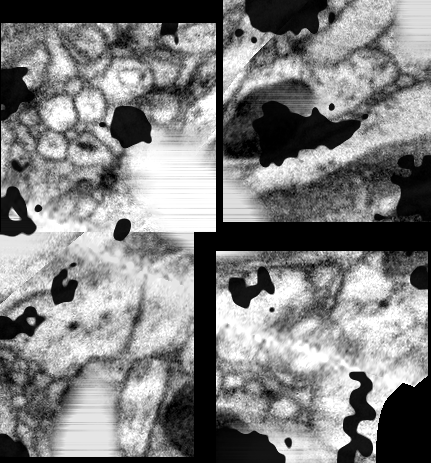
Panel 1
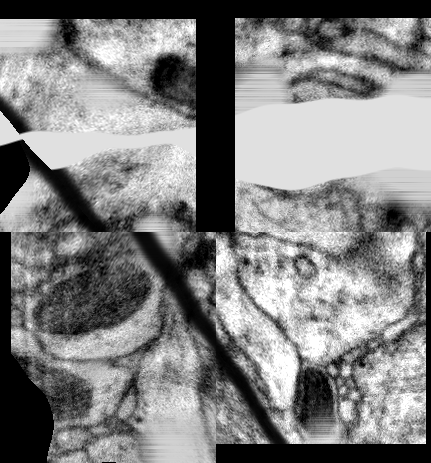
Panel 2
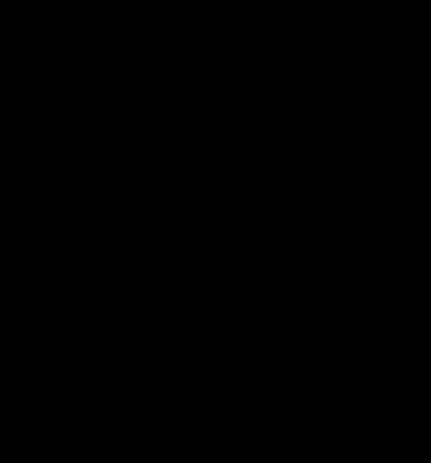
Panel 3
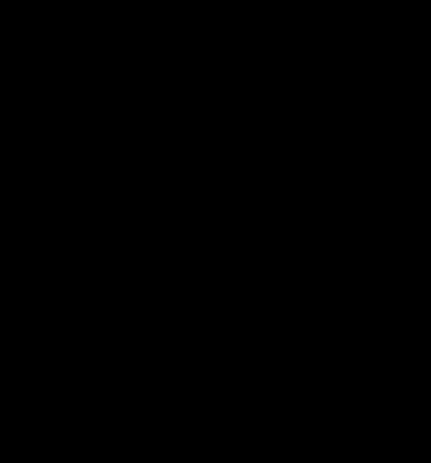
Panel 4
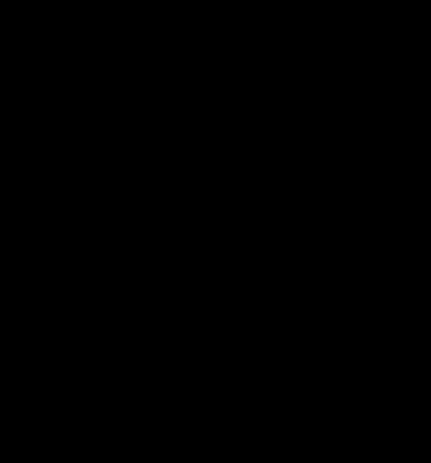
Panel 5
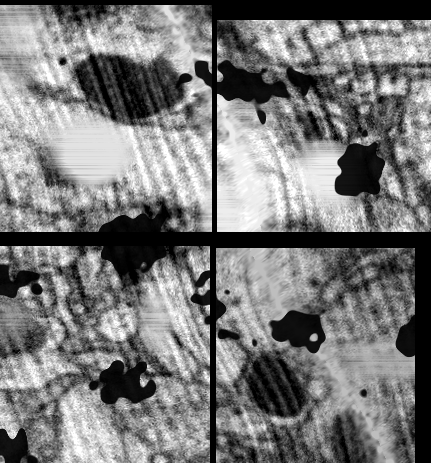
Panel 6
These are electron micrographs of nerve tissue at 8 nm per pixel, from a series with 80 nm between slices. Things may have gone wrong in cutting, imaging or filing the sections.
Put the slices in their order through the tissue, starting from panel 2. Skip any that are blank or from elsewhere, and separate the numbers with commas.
2, 6, 1

